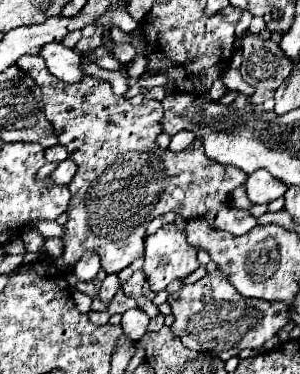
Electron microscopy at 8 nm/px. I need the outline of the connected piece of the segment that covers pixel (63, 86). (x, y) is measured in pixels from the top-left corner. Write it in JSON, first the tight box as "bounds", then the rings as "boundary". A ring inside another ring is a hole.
{"bounds":[16,55,256,273],"boundary":[[[22,55],[16,63],[24,73],[28,73],[34,83],[42,91],[44,111],[48,121],[52,123],[58,143],[72,153],[72,161],[78,165],[78,173],[74,175],[70,187],[72,199],[68,205],[68,223],[64,225],[64,263],[72,267],[80,255],[88,249],[94,249],[100,259],[106,273],[118,273],[124,267],[128,267],[132,261],[144,255],[144,237],[146,237],[146,225],[164,213],[180,213],[186,221],[190,219],[206,219],[212,229],[222,229],[232,235],[244,235],[254,225],[256,219],[248,211],[240,211],[230,205],[229,195],[240,185],[246,183],[246,173],[242,173],[236,167],[224,167],[216,165],[212,159],[206,157],[202,141],[196,139],[188,149],[180,153],[172,153],[170,149],[160,149],[156,145],[156,137],[162,133],[160,119],[162,119],[162,103],[160,101],[142,101],[140,105],[132,105],[128,99],[114,95],[112,85],[86,77],[80,83],[62,83],[54,75],[48,73],[44,61],[40,55]]]}

